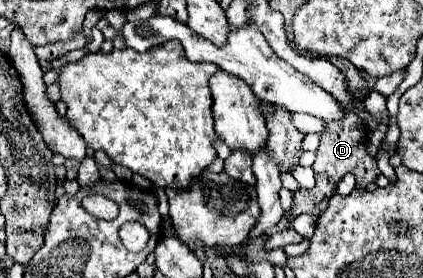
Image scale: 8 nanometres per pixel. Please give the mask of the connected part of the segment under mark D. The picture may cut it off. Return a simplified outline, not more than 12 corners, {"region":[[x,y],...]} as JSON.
{"region":[[357,113],[327,123],[313,163],[315,187],[295,191],[293,217],[319,215],[347,173],[355,187],[377,179]]}

